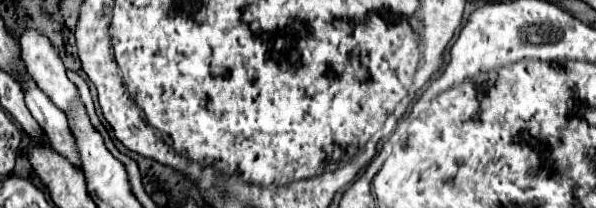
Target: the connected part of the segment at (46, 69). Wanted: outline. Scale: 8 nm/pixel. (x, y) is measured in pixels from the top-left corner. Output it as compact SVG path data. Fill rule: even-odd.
M25 31L21 35L21 57L31 71L37 87L51 99L55 107L61 111L69 111L73 101L79 99L77 87L67 79L63 61L57 51L51 47L49 39L37 31Z

